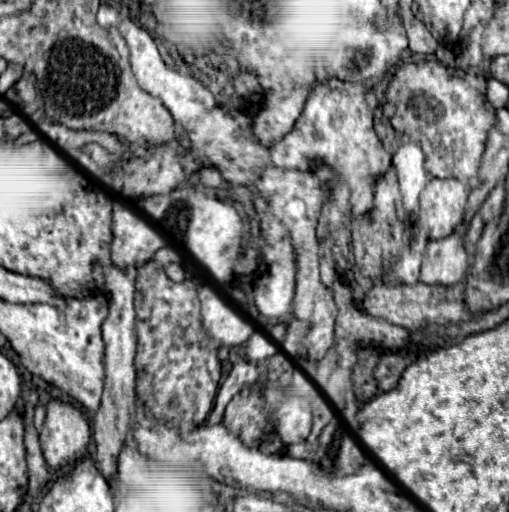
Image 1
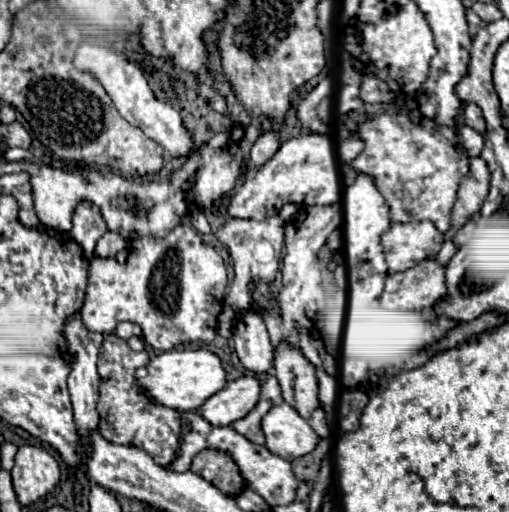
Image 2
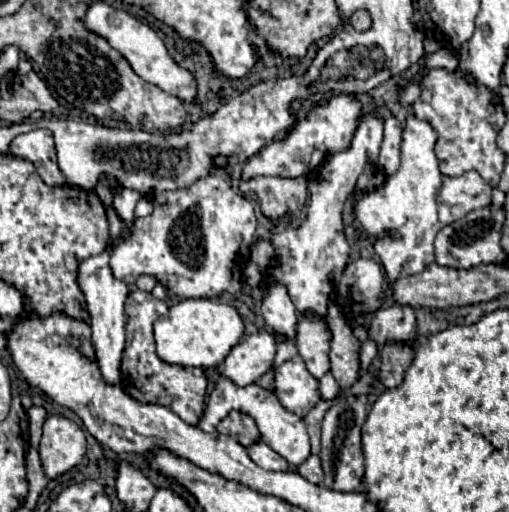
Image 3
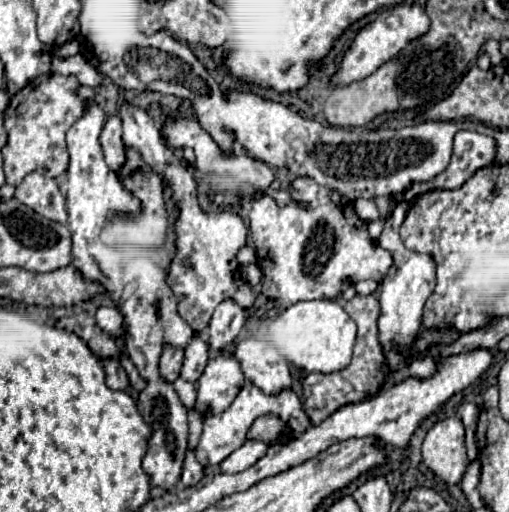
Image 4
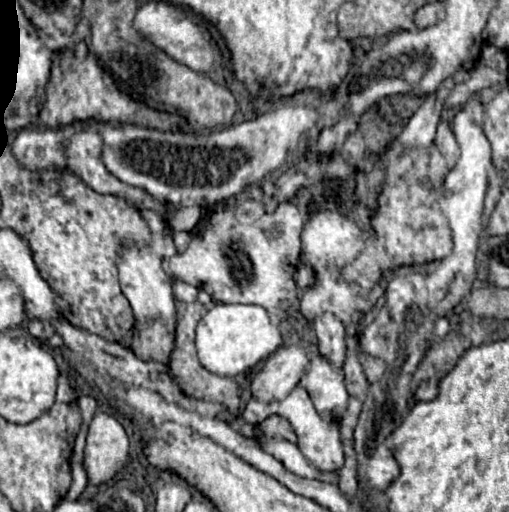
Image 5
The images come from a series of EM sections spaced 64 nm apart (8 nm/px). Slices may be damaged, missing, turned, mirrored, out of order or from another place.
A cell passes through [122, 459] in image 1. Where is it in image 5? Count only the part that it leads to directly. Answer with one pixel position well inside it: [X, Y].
[172, 501]

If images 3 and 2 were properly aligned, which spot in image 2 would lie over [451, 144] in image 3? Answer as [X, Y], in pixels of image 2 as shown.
[408, 193]

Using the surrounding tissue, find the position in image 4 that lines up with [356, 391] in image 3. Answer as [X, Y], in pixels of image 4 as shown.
[152, 391]

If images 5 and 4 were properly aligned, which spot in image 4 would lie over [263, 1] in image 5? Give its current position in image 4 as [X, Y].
[302, 8]

